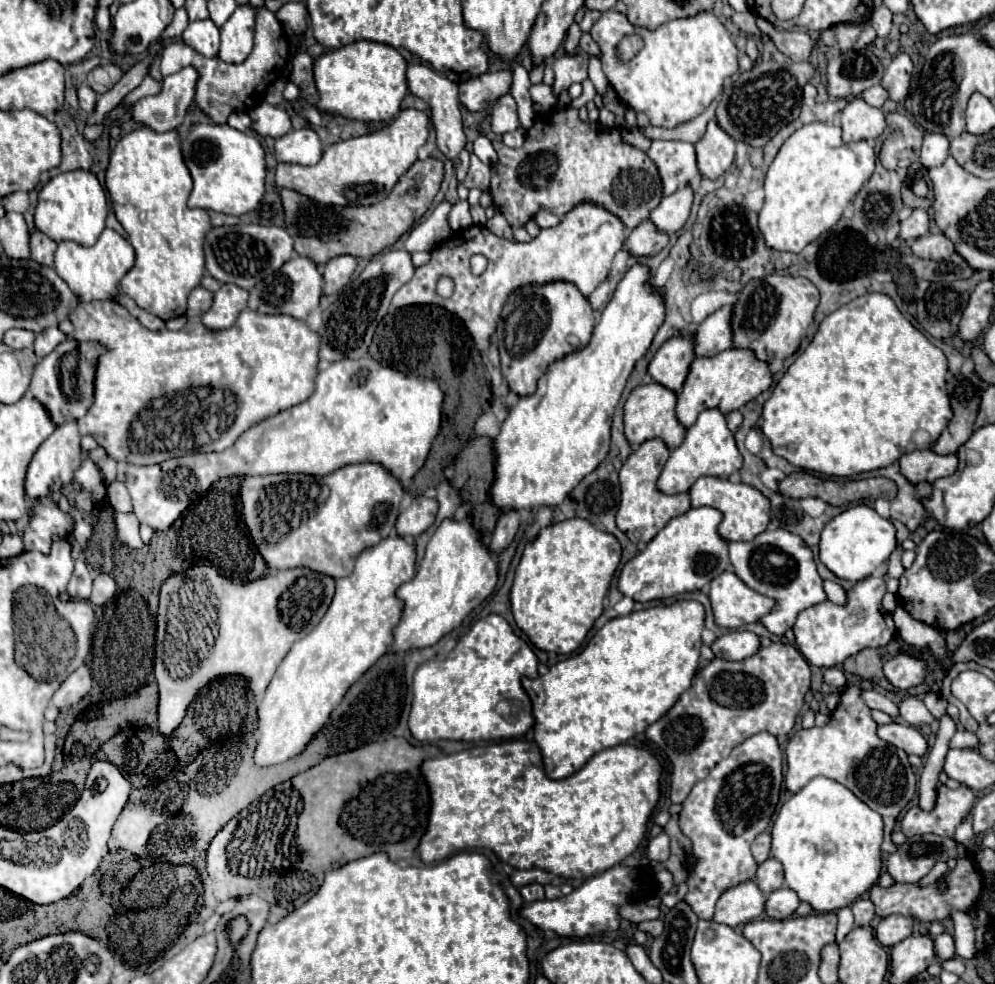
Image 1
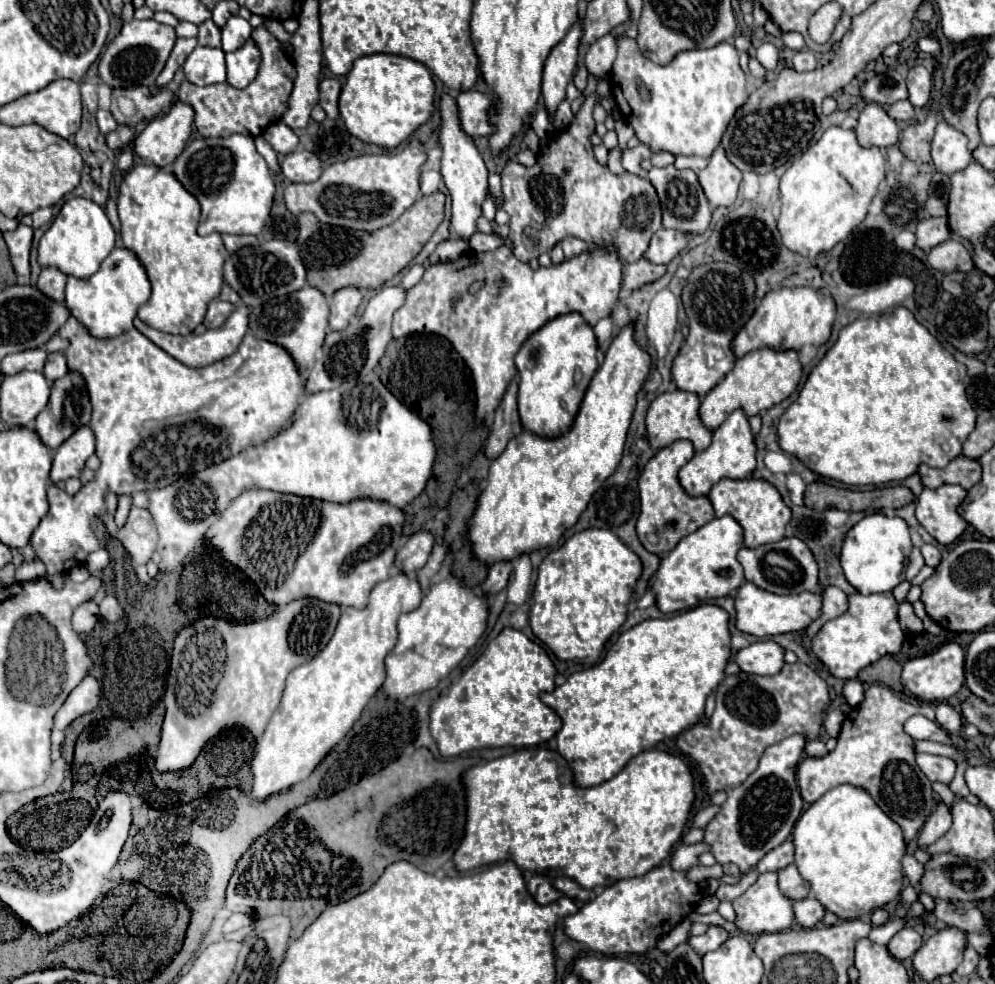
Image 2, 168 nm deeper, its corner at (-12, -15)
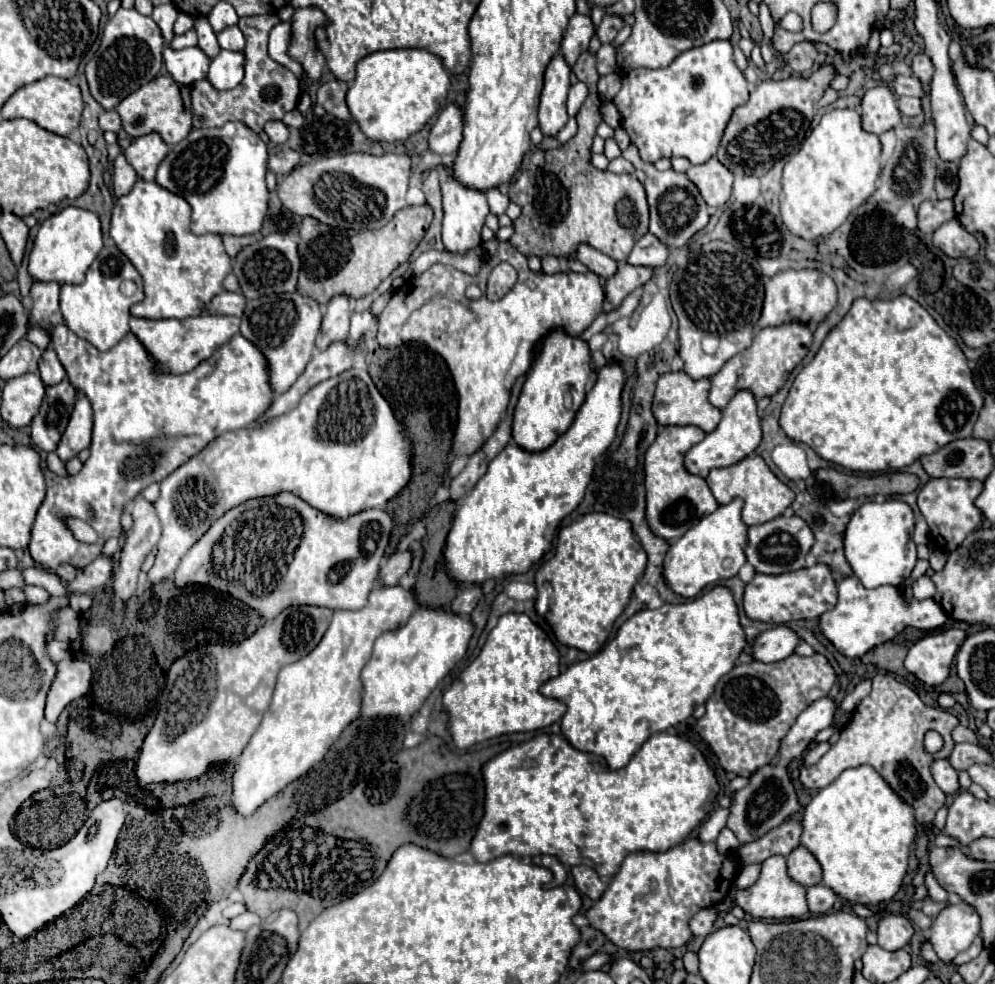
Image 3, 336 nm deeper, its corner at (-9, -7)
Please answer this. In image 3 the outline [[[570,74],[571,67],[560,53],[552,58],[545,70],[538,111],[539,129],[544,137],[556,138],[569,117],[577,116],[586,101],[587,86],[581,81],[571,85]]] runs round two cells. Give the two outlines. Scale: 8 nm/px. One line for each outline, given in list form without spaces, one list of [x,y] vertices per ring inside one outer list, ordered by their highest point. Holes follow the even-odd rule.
[[[560,53],[552,58],[545,70],[538,111],[539,129],[544,137],[556,138],[568,122],[567,97],[571,88],[570,74],[571,67]]]
[[[578,81],[577,84],[571,85],[567,97],[567,113],[570,116],[577,116],[582,104],[588,96],[588,88],[583,82]]]

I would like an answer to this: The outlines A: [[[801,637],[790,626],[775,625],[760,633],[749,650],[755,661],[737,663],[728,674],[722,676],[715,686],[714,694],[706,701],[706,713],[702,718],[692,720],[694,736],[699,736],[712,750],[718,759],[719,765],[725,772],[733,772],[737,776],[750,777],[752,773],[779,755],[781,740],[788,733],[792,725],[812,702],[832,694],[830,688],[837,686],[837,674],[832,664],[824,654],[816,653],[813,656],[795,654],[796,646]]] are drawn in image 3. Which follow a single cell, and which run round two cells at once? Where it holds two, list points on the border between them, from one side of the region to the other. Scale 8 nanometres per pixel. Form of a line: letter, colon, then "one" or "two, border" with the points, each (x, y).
A: two, border (793, 653), (778, 661), (755, 661)

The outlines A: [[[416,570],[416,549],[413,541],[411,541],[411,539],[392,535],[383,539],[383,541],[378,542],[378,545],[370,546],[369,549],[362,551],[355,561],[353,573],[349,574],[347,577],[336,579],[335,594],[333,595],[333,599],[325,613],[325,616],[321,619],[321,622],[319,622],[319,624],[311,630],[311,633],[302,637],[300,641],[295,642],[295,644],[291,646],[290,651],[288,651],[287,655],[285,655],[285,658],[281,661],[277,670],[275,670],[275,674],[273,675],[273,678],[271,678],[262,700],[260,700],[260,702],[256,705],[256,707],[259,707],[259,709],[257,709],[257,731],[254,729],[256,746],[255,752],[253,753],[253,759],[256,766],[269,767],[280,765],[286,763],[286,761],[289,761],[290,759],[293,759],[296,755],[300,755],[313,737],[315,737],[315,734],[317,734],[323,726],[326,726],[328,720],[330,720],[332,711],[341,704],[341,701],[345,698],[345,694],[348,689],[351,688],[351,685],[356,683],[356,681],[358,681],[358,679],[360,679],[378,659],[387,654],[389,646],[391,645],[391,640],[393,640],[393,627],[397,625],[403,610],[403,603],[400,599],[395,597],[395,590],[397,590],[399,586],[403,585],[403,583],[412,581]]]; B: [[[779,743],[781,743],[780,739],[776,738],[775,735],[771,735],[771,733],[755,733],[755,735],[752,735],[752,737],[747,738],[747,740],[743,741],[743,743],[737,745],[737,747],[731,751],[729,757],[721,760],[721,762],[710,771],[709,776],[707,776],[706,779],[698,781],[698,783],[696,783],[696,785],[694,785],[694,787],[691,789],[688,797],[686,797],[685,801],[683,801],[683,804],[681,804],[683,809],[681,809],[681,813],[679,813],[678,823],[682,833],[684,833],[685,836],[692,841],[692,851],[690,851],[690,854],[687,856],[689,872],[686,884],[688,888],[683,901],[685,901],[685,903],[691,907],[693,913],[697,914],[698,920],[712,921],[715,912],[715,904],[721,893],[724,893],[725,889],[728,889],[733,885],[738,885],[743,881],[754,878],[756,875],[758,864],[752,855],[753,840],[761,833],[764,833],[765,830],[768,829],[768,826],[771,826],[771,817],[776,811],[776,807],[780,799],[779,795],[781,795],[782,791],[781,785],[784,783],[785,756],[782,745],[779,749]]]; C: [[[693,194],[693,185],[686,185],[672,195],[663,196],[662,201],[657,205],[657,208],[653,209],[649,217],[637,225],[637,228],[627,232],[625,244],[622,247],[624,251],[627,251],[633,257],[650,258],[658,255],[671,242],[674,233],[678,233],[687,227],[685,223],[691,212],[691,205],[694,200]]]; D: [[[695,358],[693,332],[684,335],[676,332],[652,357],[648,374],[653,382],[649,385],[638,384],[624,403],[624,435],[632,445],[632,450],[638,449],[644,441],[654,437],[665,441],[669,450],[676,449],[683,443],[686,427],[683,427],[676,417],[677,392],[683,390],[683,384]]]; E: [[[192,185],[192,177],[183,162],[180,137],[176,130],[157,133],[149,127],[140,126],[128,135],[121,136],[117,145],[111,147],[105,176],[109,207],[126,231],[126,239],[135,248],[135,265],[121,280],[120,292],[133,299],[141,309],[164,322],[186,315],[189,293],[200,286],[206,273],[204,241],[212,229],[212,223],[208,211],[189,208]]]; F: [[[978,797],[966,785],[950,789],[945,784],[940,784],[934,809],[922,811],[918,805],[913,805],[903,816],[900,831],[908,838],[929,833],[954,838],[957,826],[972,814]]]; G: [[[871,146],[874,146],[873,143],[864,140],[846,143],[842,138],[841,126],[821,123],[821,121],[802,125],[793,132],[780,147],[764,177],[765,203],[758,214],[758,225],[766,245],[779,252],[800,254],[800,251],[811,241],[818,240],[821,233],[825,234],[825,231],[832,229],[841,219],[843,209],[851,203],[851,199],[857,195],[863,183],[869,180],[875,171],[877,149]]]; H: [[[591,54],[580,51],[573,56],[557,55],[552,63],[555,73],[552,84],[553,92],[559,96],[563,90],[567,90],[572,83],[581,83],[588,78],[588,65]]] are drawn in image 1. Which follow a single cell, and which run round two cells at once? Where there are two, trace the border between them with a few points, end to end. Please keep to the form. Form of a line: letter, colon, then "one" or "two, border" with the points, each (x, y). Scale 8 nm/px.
A: one
B: one
C: two, border (648, 218), (657, 230), (665, 232), (670, 237)
D: two, border (653, 382), (660, 382), (676, 394)
E: one
F: one
G: one
H: one

